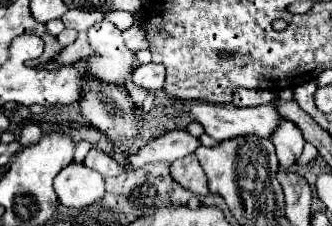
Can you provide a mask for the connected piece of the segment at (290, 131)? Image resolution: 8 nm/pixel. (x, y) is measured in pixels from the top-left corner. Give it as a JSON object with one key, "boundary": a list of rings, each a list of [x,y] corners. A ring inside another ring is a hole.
{"boundary":[[[283,120],[279,124],[279,128],[275,130],[275,134],[271,136],[275,148],[277,148],[277,158],[279,158],[279,166],[281,168],[291,168],[295,166],[299,154],[303,152],[305,146],[305,138],[301,136],[299,128],[295,128],[295,124]]]}

